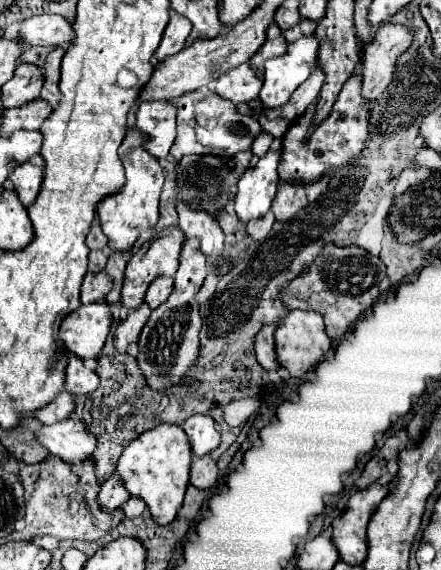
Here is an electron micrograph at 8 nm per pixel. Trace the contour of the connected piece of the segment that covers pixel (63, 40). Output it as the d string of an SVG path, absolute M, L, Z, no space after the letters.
M31 16L21 22L19 40L31 46L59 46L69 44L75 32L63 16Z

